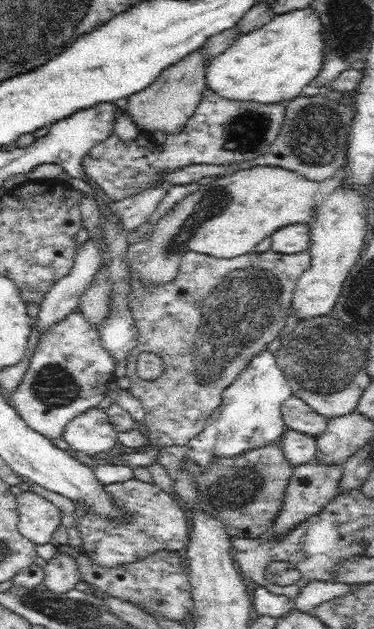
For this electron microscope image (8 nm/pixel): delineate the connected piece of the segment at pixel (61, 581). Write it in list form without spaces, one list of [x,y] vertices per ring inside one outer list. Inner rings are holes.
[[[57,551],[53,559],[46,561],[42,584],[53,593],[65,593],[76,587],[81,581],[81,574],[74,557]]]

